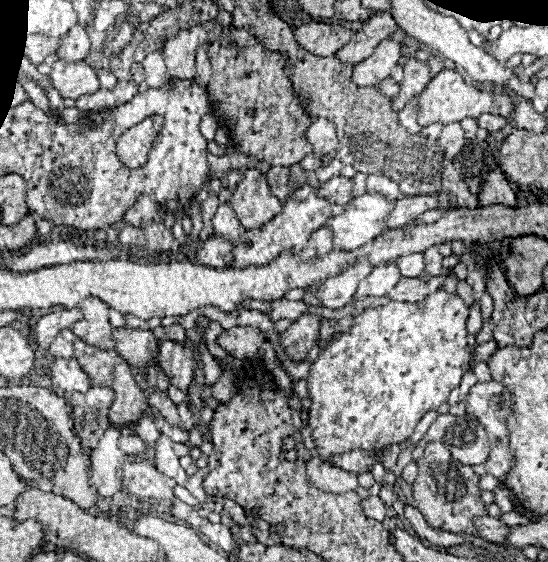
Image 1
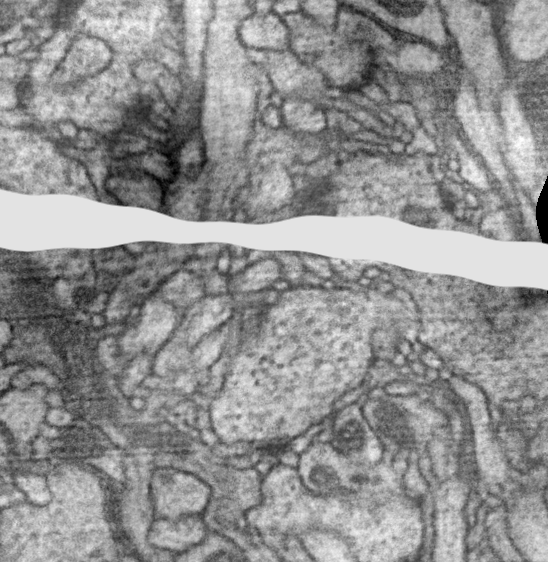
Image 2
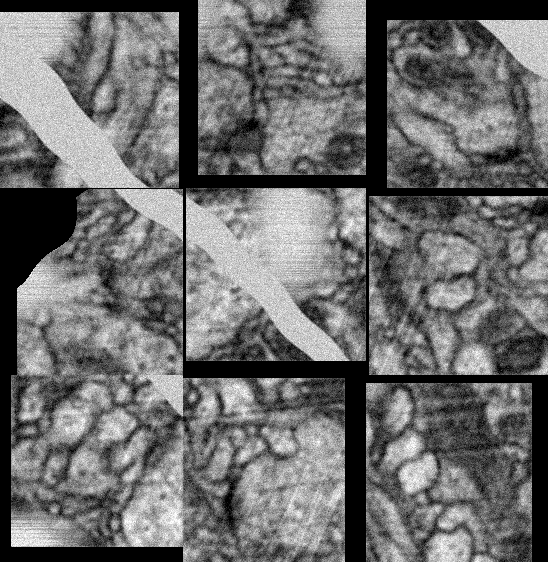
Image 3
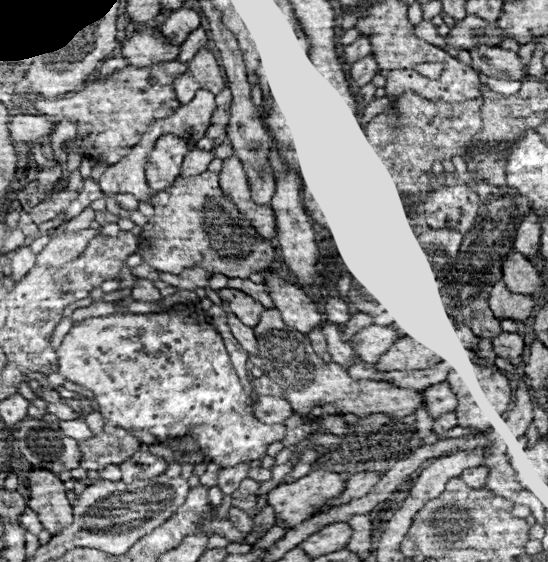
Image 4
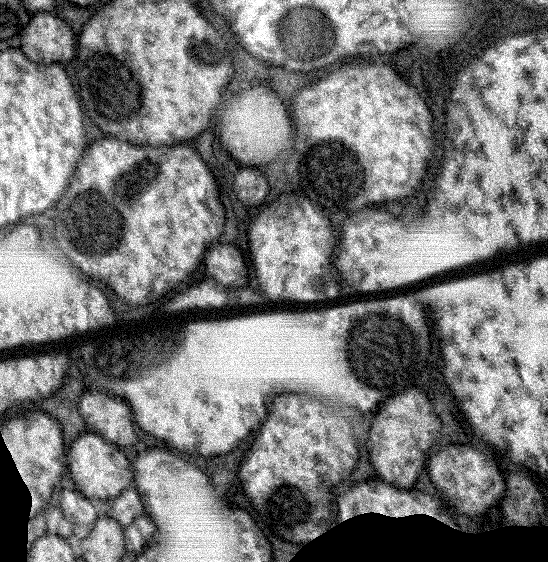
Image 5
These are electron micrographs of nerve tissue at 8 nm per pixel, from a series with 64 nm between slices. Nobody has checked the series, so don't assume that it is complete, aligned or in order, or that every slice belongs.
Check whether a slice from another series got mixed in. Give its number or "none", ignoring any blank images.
5

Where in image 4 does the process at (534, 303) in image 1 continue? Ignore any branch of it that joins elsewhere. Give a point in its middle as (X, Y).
(240, 521)

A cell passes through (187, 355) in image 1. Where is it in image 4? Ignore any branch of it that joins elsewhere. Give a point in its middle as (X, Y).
(164, 162)

